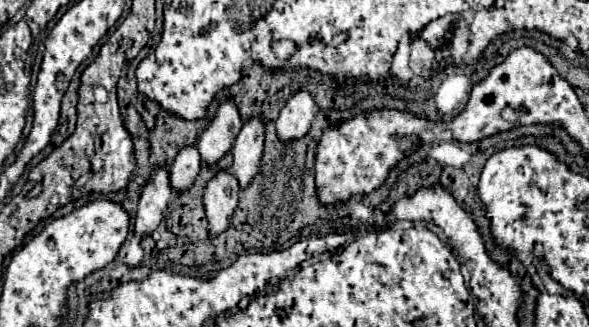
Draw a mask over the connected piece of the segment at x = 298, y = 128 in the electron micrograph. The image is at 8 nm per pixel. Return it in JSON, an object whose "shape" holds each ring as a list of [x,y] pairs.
{"shape":[[[297,92],[293,98],[289,98],[287,104],[281,108],[281,114],[277,120],[279,140],[289,142],[289,140],[303,138],[311,128],[315,112],[317,112],[317,106],[309,92]]]}

